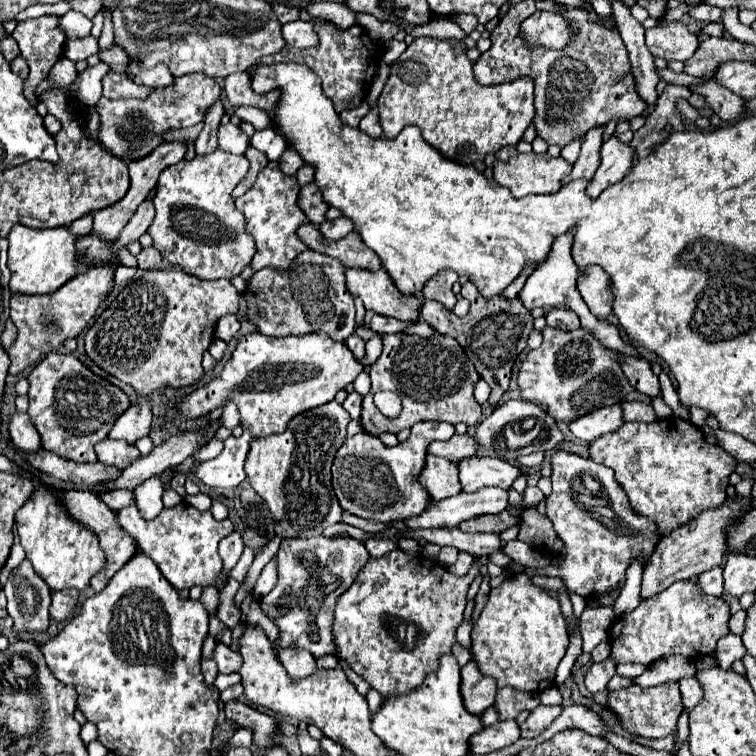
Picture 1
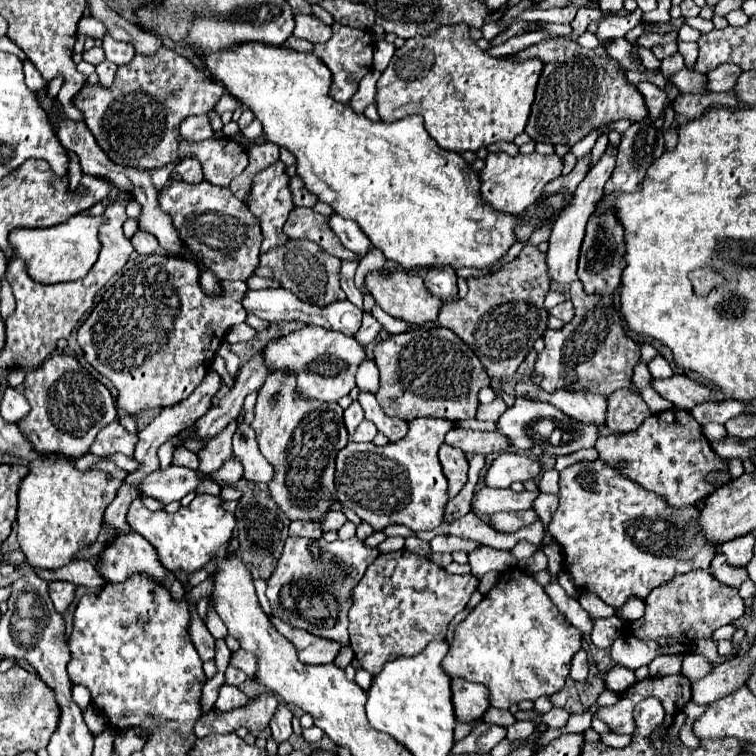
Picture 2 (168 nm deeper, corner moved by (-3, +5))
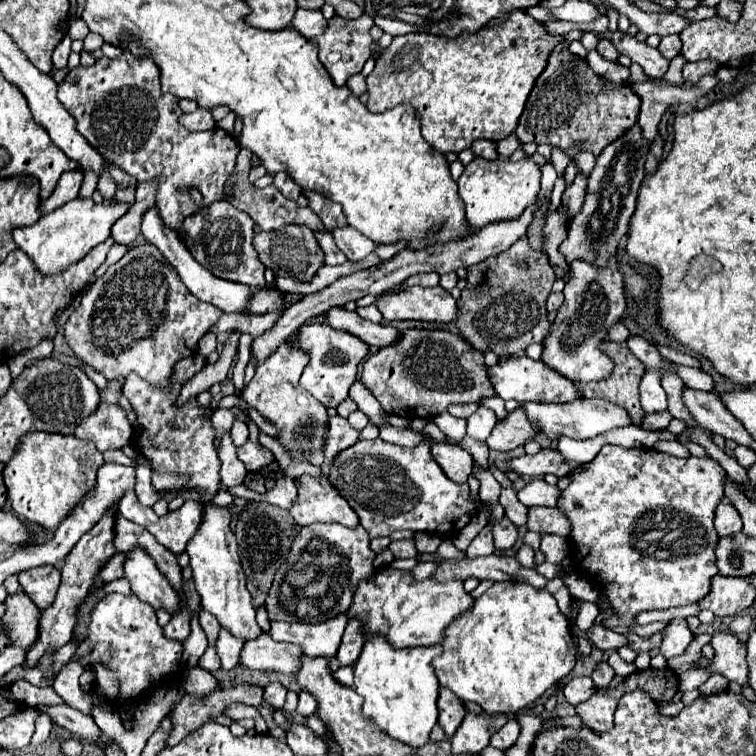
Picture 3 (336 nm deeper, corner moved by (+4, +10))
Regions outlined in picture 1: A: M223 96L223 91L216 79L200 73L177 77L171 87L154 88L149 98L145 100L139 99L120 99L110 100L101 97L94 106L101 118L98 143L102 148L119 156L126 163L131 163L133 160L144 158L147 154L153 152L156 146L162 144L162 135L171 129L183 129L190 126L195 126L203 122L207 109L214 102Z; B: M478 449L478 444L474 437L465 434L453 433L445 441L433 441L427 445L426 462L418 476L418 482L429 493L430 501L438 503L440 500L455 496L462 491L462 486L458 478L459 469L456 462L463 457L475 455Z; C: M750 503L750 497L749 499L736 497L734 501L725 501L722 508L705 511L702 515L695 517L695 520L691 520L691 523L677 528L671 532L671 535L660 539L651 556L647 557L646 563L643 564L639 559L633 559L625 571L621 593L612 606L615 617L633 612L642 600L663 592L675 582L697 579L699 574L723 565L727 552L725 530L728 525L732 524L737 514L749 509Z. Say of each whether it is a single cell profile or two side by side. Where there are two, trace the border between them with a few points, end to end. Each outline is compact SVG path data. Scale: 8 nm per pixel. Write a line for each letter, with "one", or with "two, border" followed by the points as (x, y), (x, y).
A: one
B: two, border (428, 454), (439, 455), (455, 462)
C: two, border (643, 564), (639, 590), (641, 600)

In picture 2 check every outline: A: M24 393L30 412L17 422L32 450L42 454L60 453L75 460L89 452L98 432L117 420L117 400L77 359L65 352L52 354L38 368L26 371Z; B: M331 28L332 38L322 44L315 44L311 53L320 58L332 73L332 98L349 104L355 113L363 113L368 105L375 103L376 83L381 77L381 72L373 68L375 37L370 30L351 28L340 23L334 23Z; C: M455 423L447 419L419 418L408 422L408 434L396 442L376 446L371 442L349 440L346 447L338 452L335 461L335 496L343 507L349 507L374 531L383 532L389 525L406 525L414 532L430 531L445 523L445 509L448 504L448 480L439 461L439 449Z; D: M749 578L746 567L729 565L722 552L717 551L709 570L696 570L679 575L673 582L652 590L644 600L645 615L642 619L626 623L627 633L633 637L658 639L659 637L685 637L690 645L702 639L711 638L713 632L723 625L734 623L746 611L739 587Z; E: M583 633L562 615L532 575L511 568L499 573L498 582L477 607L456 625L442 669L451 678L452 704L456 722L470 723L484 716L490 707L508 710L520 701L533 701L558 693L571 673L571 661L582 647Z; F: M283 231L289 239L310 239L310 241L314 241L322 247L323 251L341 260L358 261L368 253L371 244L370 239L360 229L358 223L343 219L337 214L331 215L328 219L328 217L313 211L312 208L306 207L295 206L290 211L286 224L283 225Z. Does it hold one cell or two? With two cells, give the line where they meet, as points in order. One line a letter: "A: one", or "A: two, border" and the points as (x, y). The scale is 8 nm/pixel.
A: one
B: two, border (372, 67), (359, 81), (357, 88), (348, 100), (349, 103)
C: one
D: two, border (709, 570), (720, 582), (738, 588)
E: two, border (451, 679), (460, 677), (480, 683), (486, 689), (487, 701), (491, 706)
F: two, border (329, 219), (328, 226), (337, 239), (346, 249), (356, 254), (359, 258)

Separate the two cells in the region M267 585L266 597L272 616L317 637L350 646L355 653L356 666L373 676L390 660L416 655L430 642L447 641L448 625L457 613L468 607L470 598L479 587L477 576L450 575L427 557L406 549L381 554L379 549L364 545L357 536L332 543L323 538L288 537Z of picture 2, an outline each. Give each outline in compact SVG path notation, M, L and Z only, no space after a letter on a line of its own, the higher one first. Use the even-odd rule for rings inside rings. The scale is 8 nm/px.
M357 536L328 542L326 539L288 537L274 574L267 579L266 597L272 616L312 635L349 646L348 612L351 595L364 577L368 566L380 556L380 550L364 545Z
M406 549L380 554L376 561L368 566L364 577L358 582L351 595L348 633L349 646L355 653L356 666L362 667L374 676L390 660L416 655L424 651L430 642L447 641L448 625L457 613L468 607L477 587L479 587L477 576L450 575L444 568L429 561L427 557L416 555Z

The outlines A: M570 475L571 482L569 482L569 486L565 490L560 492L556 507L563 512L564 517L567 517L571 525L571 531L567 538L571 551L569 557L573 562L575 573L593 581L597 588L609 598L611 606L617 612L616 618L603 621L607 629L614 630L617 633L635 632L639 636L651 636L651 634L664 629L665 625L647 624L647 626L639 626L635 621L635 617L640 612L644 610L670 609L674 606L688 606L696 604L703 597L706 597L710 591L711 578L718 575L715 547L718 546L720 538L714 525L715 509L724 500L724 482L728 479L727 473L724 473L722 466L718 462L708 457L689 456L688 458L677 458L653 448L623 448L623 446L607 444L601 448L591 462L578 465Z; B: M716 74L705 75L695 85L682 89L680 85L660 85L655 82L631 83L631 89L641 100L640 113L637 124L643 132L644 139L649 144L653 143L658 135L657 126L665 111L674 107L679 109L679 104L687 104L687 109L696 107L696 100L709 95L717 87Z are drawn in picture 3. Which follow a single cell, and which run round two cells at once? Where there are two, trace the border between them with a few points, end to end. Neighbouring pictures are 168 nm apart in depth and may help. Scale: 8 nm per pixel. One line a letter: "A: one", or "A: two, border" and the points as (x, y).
A: one
B: one

